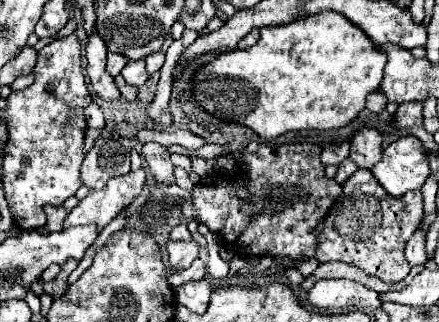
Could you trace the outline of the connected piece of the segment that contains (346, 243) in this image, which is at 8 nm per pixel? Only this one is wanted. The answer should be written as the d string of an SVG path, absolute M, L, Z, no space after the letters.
M357 170L345 184L343 194L331 208L319 230L319 246L315 258L321 262L341 260L381 278L387 284L401 282L411 272L403 248L423 218L423 196L419 190L401 198L387 196L369 170Z

